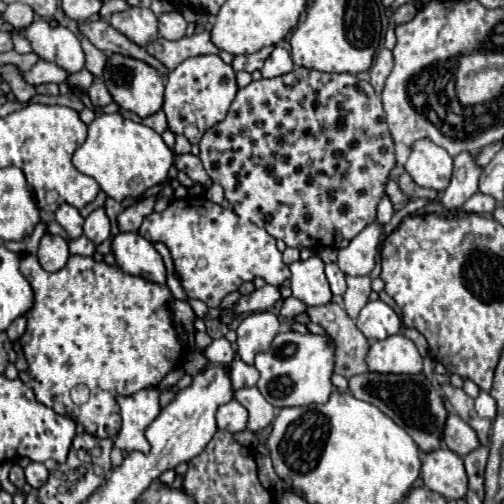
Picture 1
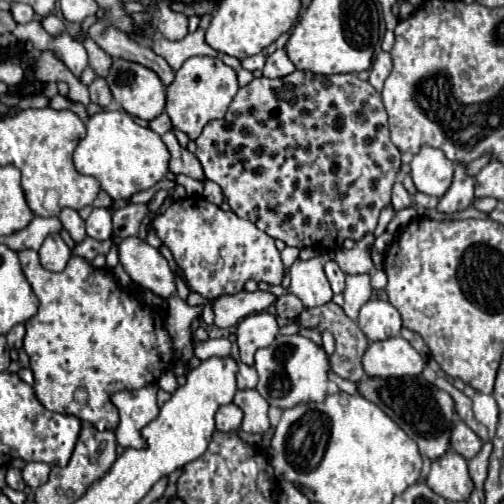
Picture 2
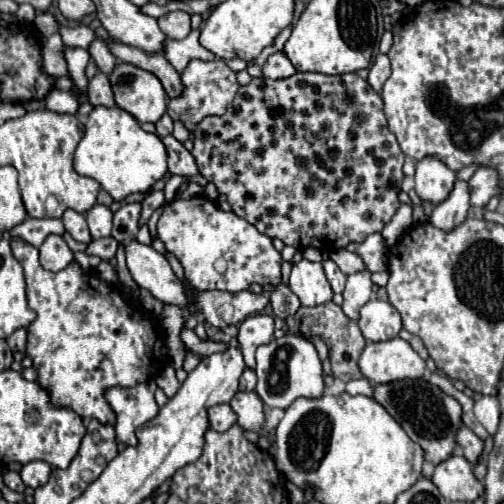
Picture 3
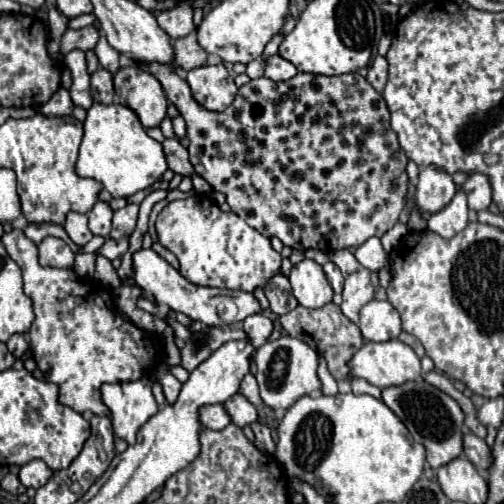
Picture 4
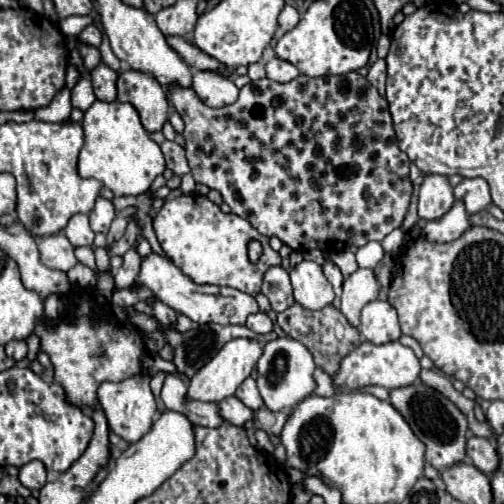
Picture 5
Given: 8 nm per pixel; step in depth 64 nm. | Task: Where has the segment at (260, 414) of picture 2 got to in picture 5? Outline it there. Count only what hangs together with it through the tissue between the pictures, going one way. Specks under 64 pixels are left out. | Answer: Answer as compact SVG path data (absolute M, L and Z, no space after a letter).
M230 396L228 400L218 402L218 412L220 412L220 416L222 416L226 422L230 422L230 424L234 424L234 426L244 426L244 422L252 418L252 410L246 408L246 406L244 406L238 398L234 398L234 396Z

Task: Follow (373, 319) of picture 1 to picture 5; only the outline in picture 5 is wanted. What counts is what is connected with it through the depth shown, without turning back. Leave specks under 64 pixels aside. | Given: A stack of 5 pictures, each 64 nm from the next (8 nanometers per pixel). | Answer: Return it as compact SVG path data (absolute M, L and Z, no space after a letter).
M374 300L362 308L360 334L372 344L388 344L400 338L400 324L396 308L388 302Z

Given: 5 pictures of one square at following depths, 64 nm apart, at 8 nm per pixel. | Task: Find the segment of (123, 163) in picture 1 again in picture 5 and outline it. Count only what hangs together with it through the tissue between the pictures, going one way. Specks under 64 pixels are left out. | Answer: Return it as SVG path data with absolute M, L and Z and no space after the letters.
M96 100L82 120L84 146L78 156L78 174L82 178L96 178L116 196L144 194L156 176L166 168L160 146L150 140L138 112L128 102L102 102Z

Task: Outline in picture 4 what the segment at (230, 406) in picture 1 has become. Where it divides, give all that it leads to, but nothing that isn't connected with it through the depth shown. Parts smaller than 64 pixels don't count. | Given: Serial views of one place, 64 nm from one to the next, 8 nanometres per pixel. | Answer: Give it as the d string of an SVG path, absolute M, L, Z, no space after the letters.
M208 404L208 406L200 408L198 418L200 418L200 424L210 430L222 430L224 426L230 424L230 418L222 404Z

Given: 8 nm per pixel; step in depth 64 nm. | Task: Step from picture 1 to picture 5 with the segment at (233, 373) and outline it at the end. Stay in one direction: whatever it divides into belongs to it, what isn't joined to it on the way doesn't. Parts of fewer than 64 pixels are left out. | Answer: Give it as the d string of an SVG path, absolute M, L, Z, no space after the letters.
M246 378L240 388L236 390L236 398L240 398L244 404L248 404L248 408L252 410L258 410L262 406L262 398L260 398L260 392L256 388L256 382L254 378Z

